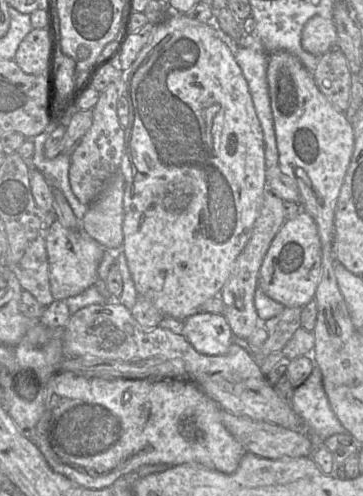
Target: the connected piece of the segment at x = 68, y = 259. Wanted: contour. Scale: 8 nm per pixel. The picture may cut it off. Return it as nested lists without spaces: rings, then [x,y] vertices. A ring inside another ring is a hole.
[[[55,221],[46,237],[50,290],[54,300],[65,300],[94,286],[99,279],[98,267],[106,249],[80,227],[70,229]]]

